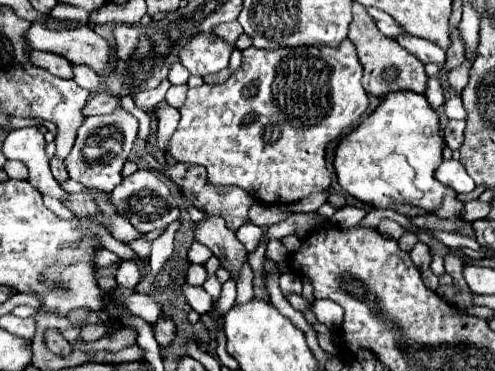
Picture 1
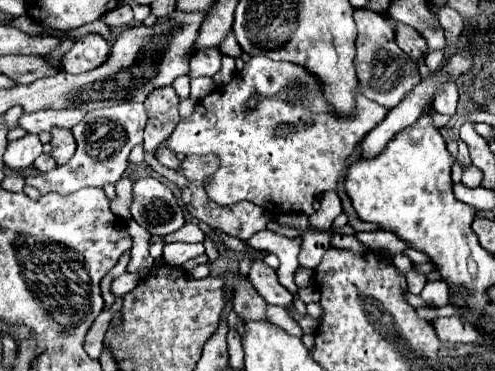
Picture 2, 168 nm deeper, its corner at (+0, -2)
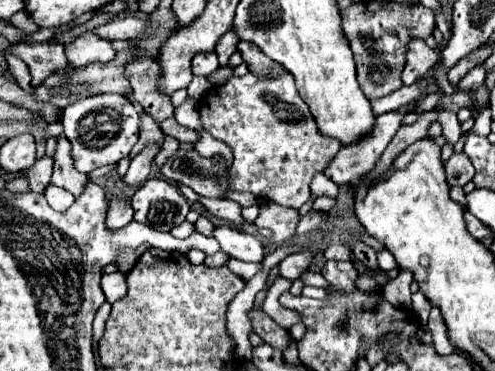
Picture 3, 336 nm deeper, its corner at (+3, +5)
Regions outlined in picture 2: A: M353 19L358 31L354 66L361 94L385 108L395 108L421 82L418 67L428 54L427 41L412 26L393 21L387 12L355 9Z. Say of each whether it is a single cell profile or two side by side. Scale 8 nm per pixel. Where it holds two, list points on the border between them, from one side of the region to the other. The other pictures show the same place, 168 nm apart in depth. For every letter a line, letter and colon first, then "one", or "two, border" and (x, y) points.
A: two, border (395, 21), (394, 40), (418, 64)

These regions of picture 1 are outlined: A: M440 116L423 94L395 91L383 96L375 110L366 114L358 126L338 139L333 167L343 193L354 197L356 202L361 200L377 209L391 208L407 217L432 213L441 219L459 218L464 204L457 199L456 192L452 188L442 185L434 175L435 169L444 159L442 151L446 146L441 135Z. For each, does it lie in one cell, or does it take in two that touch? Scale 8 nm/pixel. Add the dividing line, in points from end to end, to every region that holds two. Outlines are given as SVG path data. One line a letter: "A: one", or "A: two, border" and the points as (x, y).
A: one

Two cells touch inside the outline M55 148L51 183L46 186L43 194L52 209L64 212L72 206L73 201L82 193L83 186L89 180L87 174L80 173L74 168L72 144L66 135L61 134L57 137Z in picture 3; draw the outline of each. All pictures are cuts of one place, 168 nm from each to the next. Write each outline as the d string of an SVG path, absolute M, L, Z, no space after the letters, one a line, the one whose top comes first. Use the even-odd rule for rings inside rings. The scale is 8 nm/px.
M61 134L60 137L57 137L55 148L51 183L62 187L62 189L72 193L74 198L77 198L82 193L83 186L89 181L87 174L80 173L74 168L72 144L66 135Z
M49 183L49 185L46 186L46 190L43 194L50 207L57 212L67 211L67 209L72 206L73 201L75 201L72 193L62 189L62 187L53 185L53 183Z

